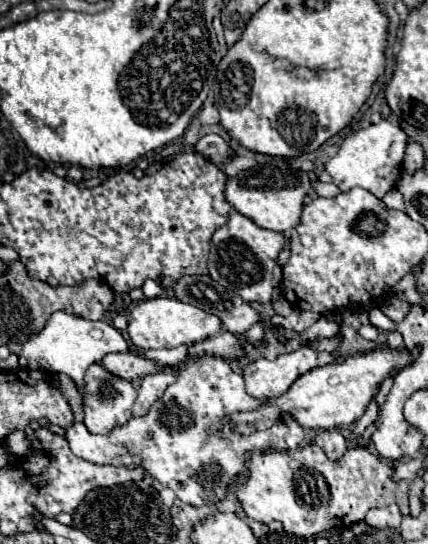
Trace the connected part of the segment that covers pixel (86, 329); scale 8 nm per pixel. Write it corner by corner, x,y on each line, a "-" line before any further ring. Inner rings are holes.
55,312
45,330
37,334
37,338
31,338
29,342
23,344
23,350
19,354
19,362
27,370
45,370
45,372
61,372
67,374
69,378
75,380
79,386
79,392
85,394
85,384
83,376
91,364
101,362
101,358
109,352
127,352
129,344
121,336
119,330
115,330
109,322
105,320
87,320
79,314
69,314
69,312

